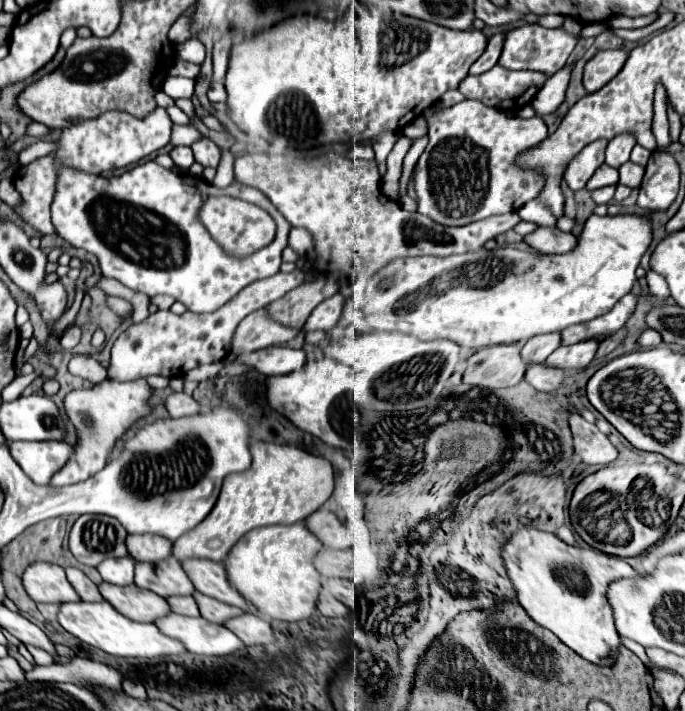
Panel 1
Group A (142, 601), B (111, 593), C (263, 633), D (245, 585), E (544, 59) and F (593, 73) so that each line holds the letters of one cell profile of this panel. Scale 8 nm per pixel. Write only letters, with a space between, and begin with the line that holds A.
A B
C
D
E
F

